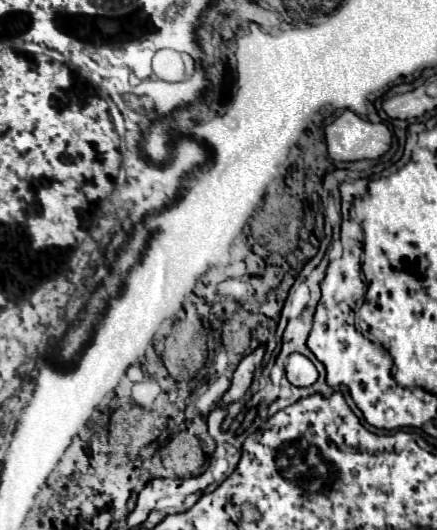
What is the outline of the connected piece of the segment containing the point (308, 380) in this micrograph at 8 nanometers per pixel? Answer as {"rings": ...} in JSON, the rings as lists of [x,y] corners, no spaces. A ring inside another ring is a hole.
{"rings":[[[291,354],[285,370],[287,370],[287,378],[293,386],[311,386],[317,380],[317,368],[303,354]]]}

